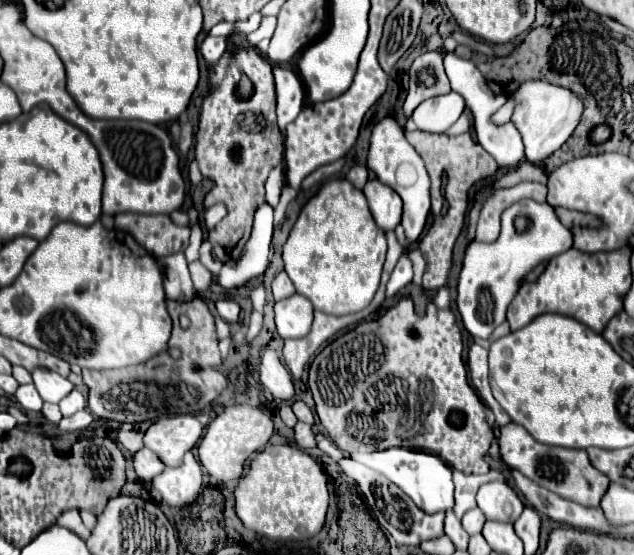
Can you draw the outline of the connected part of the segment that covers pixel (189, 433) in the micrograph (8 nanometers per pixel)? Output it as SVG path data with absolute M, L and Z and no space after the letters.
M194 414L160 418L144 434L144 446L158 454L166 466L180 464L182 456L198 442L204 426Z

